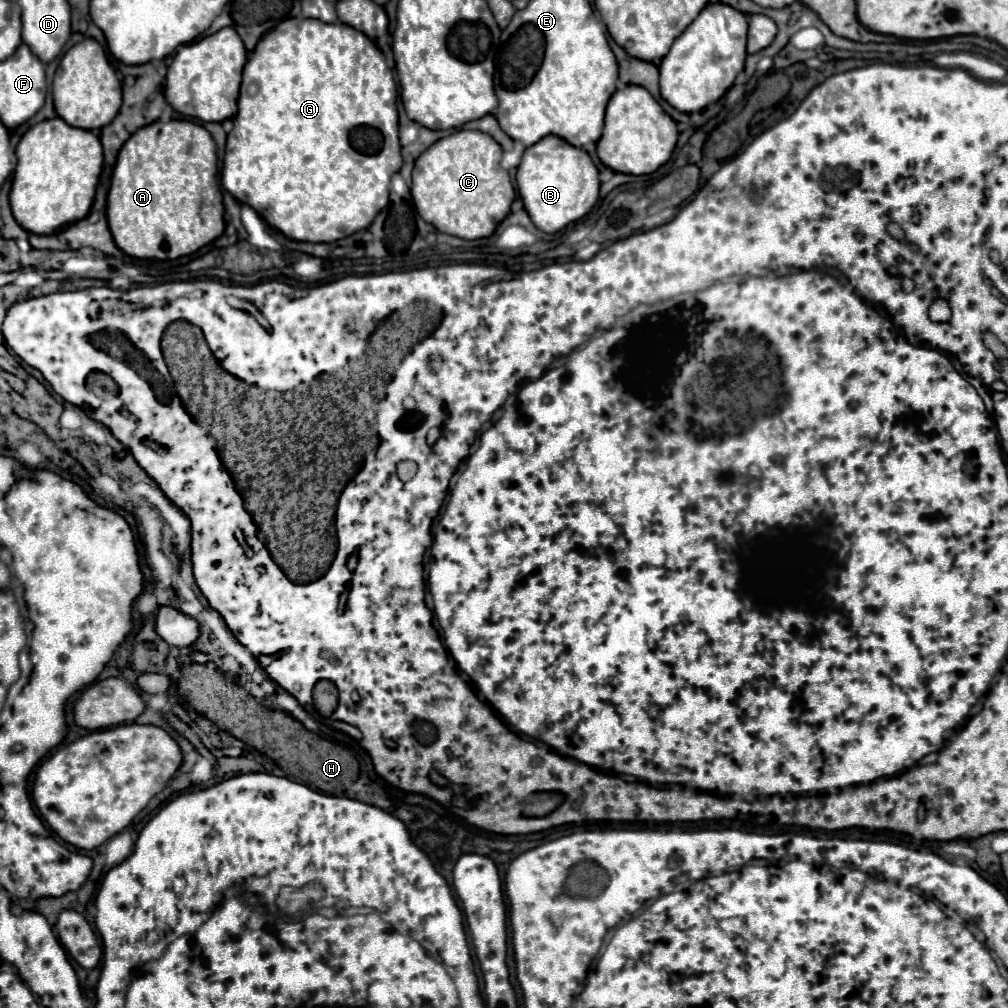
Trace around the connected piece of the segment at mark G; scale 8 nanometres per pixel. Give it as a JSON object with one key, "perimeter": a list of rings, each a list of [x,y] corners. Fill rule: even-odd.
{"perimeter":[[[315,18],[279,22],[251,52],[237,102],[239,112],[227,136],[221,182],[241,204],[249,204],[287,238],[335,242],[365,230],[389,204],[389,182],[401,168],[397,86],[383,52],[363,32],[341,22],[325,24]],[[299,132],[311,132],[311,144],[293,140],[301,138]]]}

